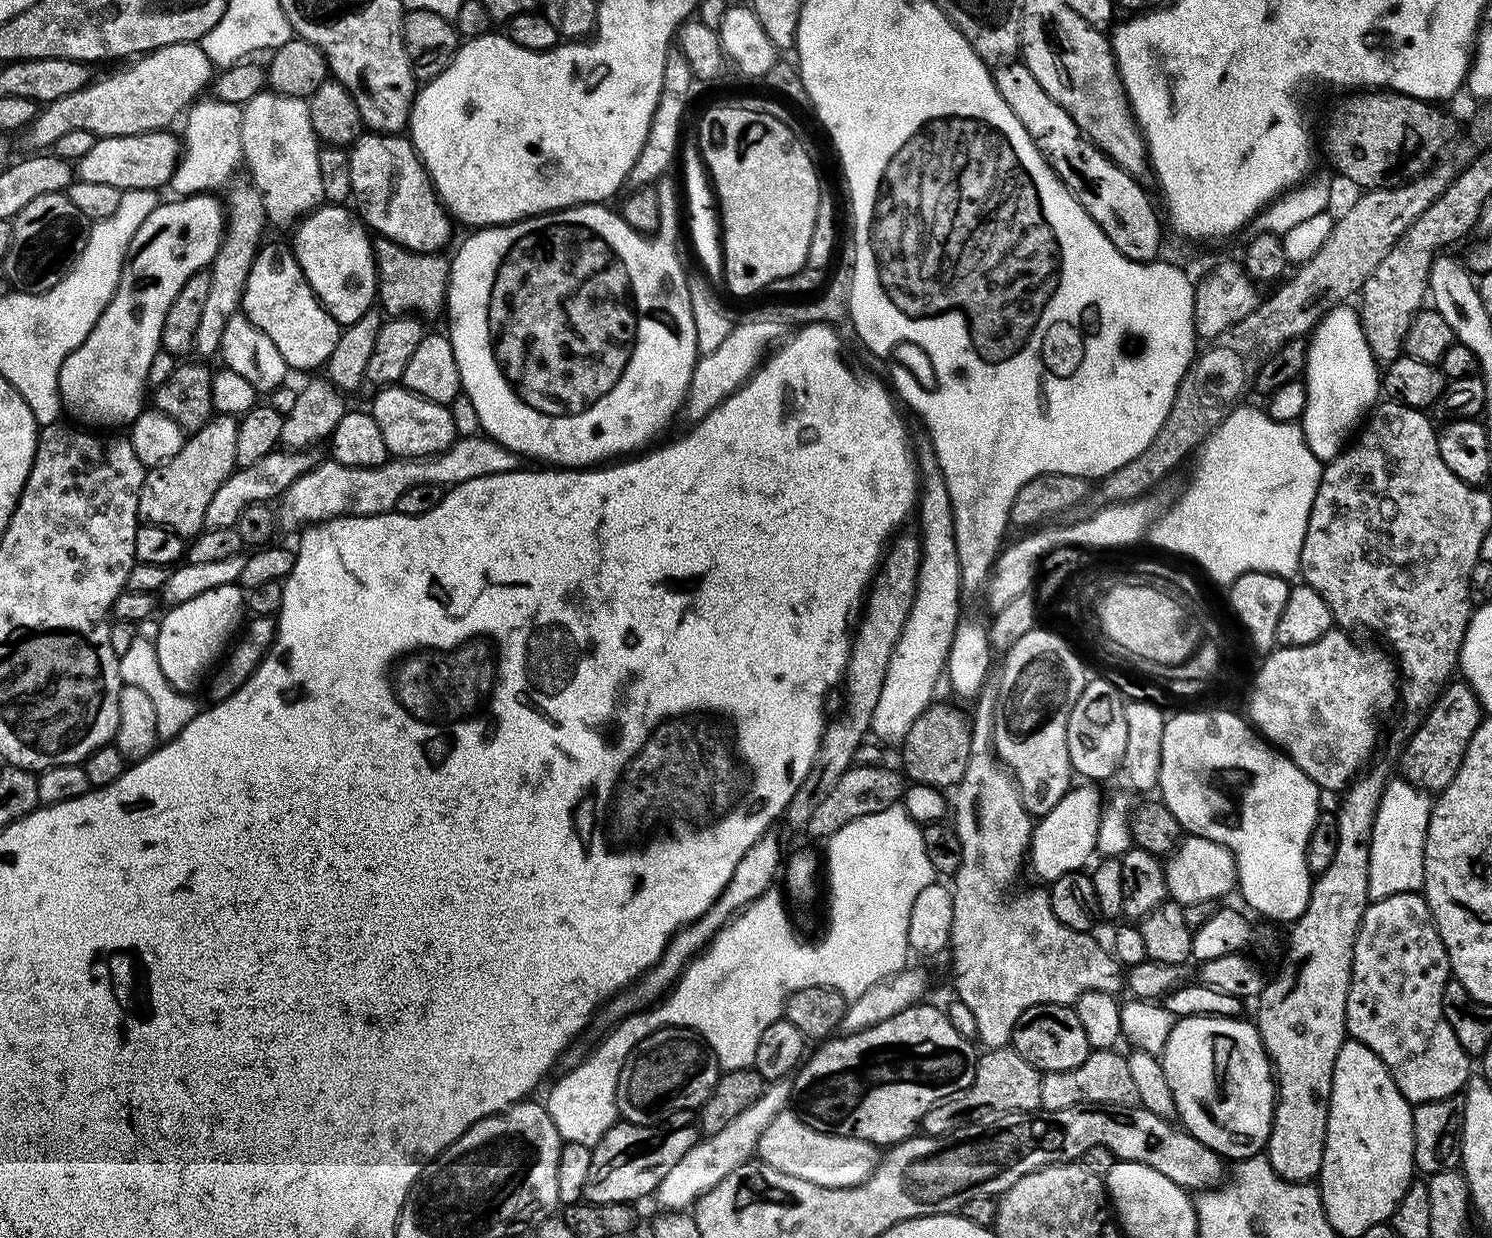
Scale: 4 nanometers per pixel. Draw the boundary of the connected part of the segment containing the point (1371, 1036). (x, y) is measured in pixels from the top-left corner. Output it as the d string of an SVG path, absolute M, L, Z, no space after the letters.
M1403 892L1369 903L1354 942L1352 977L1346 994L1346 1032L1378 1054L1400 1093L1413 1106L1455 1097L1470 1079L1468 1051L1454 1038L1442 1010L1442 994L1449 979L1448 951L1420 892Z

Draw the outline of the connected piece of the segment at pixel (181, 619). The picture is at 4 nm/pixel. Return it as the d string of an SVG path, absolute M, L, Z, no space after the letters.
M239 583L214 586L186 602L171 605L168 613L159 617L160 629L154 641L158 664L169 682L181 690L192 690L188 688L194 687L200 675L208 667L211 669L229 647L234 633L241 627L240 611L245 608L246 592Z

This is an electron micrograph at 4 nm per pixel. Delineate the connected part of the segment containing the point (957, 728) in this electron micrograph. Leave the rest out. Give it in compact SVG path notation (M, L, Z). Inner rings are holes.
M933 702L913 722L903 738L903 775L913 784L925 784L941 790L951 789L960 783L962 774L966 774L971 745L972 726L969 717L964 717L952 704Z

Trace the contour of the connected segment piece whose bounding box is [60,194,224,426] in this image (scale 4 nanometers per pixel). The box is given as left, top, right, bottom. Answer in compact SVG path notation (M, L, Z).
M197 194L172 198L169 204L157 203L150 218L138 226L138 234L124 255L118 286L112 301L101 313L86 340L62 362L60 367L60 398L65 409L73 408L84 420L97 420L100 424L131 425L139 418L144 404L144 388L148 384L148 371L161 351L160 331L166 314L182 286L196 272L203 272L211 265L220 246L224 228L222 204L212 194Z

